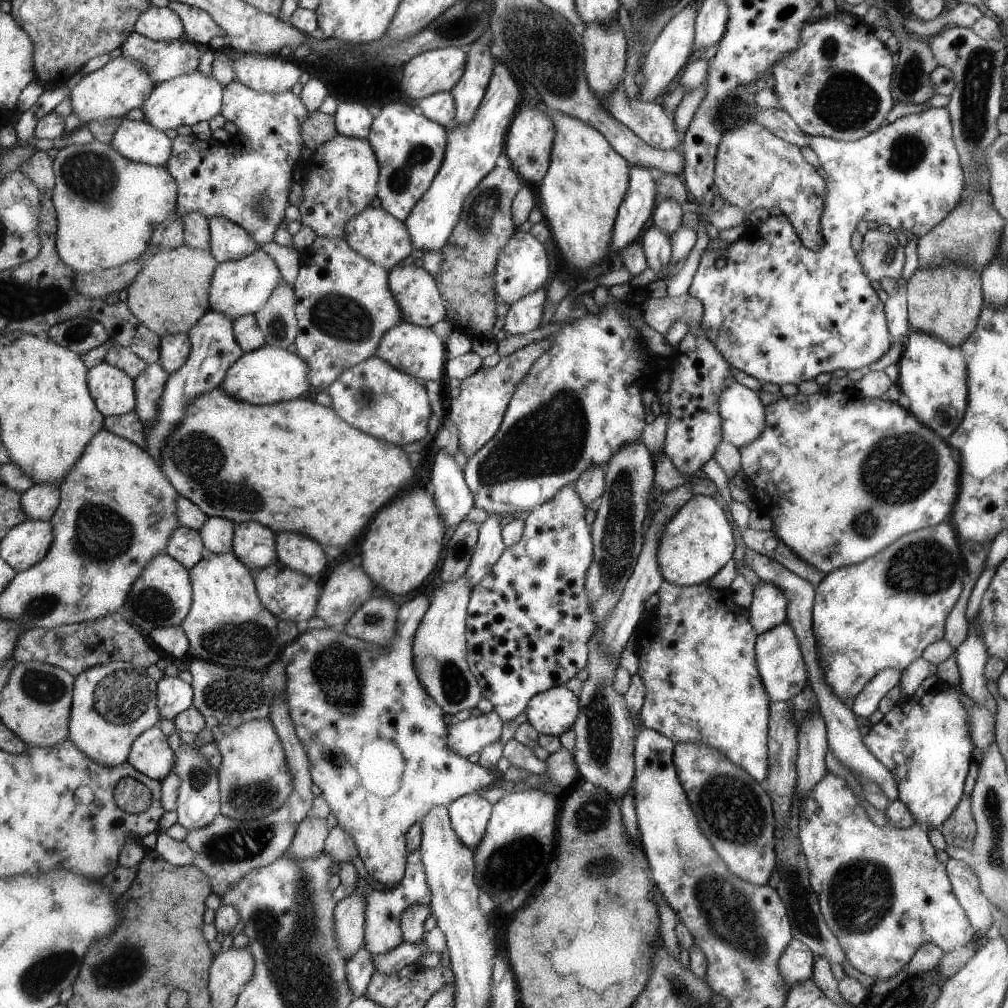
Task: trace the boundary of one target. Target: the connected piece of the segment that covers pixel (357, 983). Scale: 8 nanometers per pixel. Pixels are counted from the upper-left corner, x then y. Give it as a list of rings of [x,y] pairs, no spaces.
[[[361,946],[351,958],[347,960],[345,976],[349,984],[349,992],[353,992],[353,998],[363,997],[368,988],[375,968],[373,968],[373,954],[367,948]]]

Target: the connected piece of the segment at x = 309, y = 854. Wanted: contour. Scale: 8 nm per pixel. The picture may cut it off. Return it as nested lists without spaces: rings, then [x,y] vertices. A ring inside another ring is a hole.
[[[307,814],[297,825],[295,834],[286,852],[293,860],[307,860],[315,858],[323,850],[324,839],[327,838],[329,828],[325,818],[309,816]]]

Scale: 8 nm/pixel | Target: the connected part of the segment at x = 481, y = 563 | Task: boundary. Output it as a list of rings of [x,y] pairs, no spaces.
[[[487,514],[487,518],[478,526],[479,535],[476,546],[473,548],[469,566],[464,572],[471,582],[471,588],[475,584],[479,584],[479,580],[484,578],[500,558],[501,552],[504,552],[504,541],[500,533],[500,518],[501,516],[498,514]]]

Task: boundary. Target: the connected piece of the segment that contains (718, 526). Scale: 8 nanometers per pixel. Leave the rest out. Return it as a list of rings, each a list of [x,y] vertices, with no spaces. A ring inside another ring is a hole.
[[[691,495],[671,516],[659,534],[655,560],[664,581],[677,586],[698,585],[709,581],[719,572],[735,550],[733,532],[729,520],[714,498],[707,495]]]

